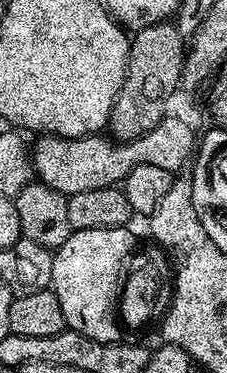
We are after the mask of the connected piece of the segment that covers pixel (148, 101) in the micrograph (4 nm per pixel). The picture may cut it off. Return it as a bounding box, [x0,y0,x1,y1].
[107,21,186,142]

